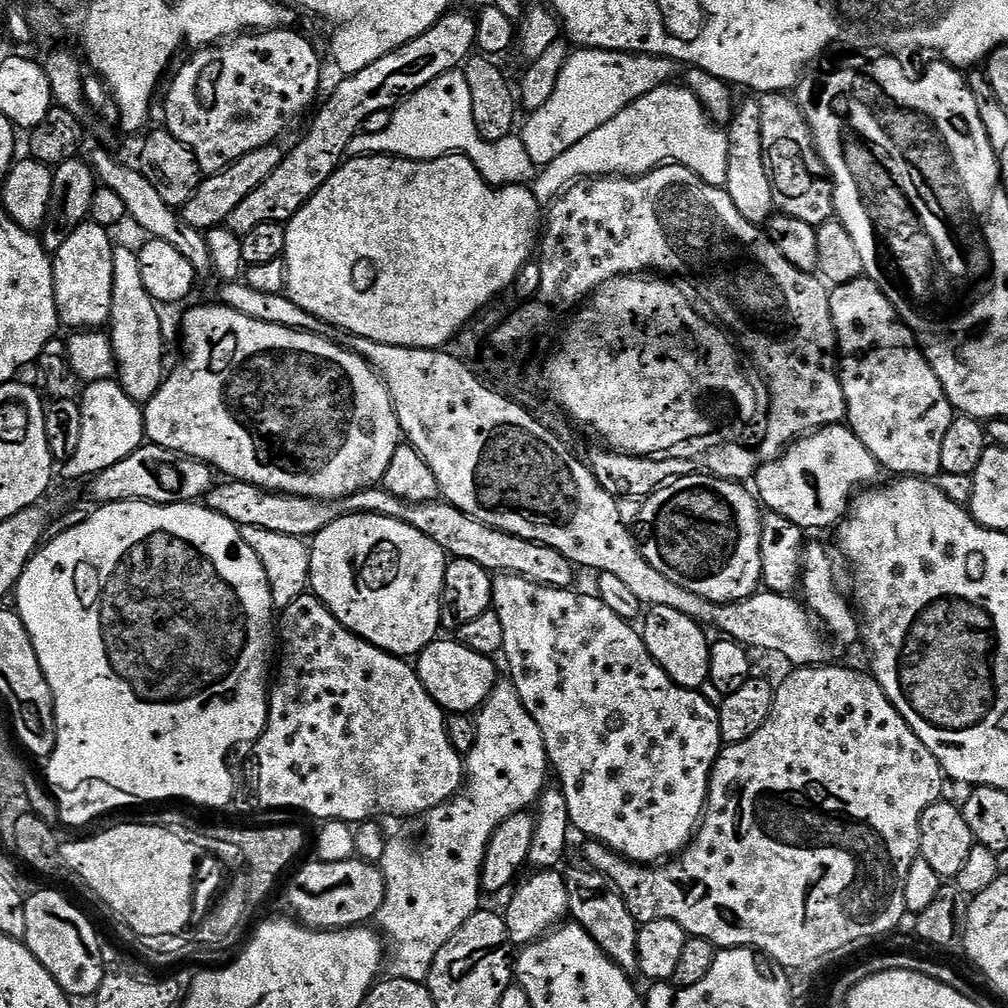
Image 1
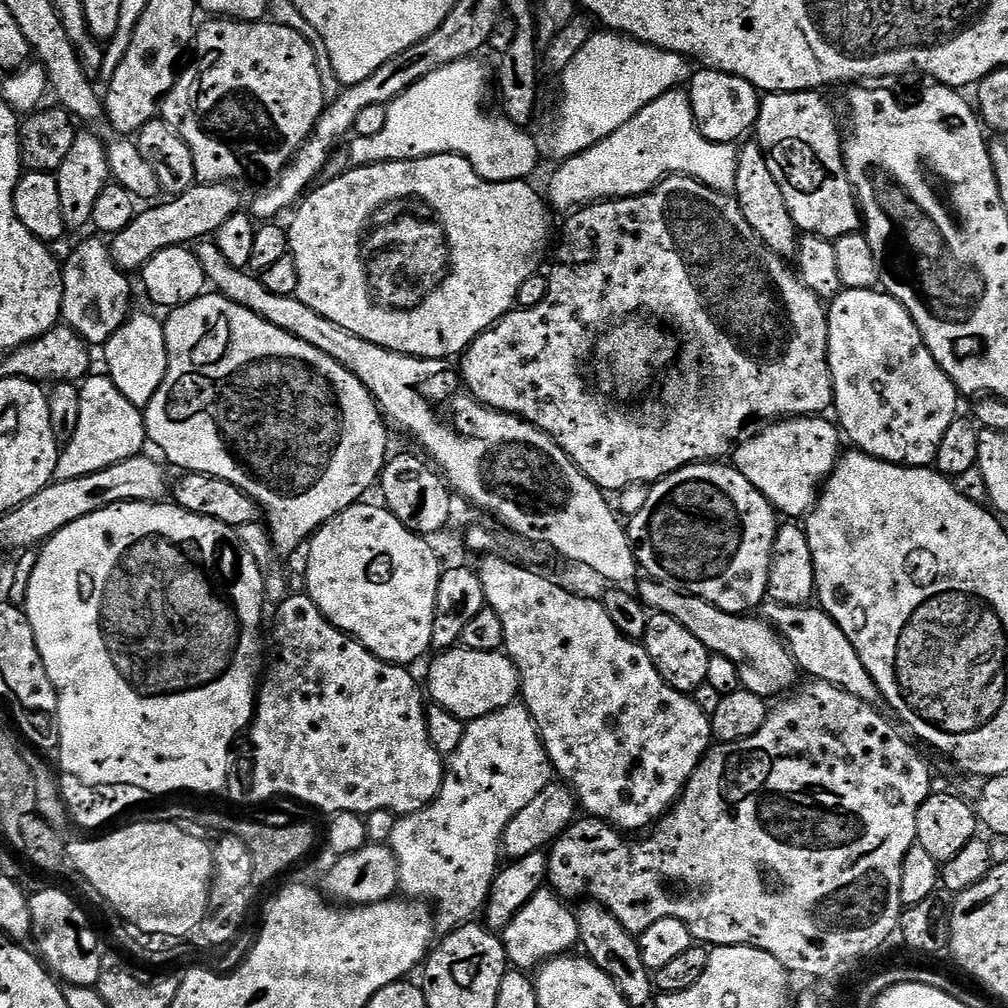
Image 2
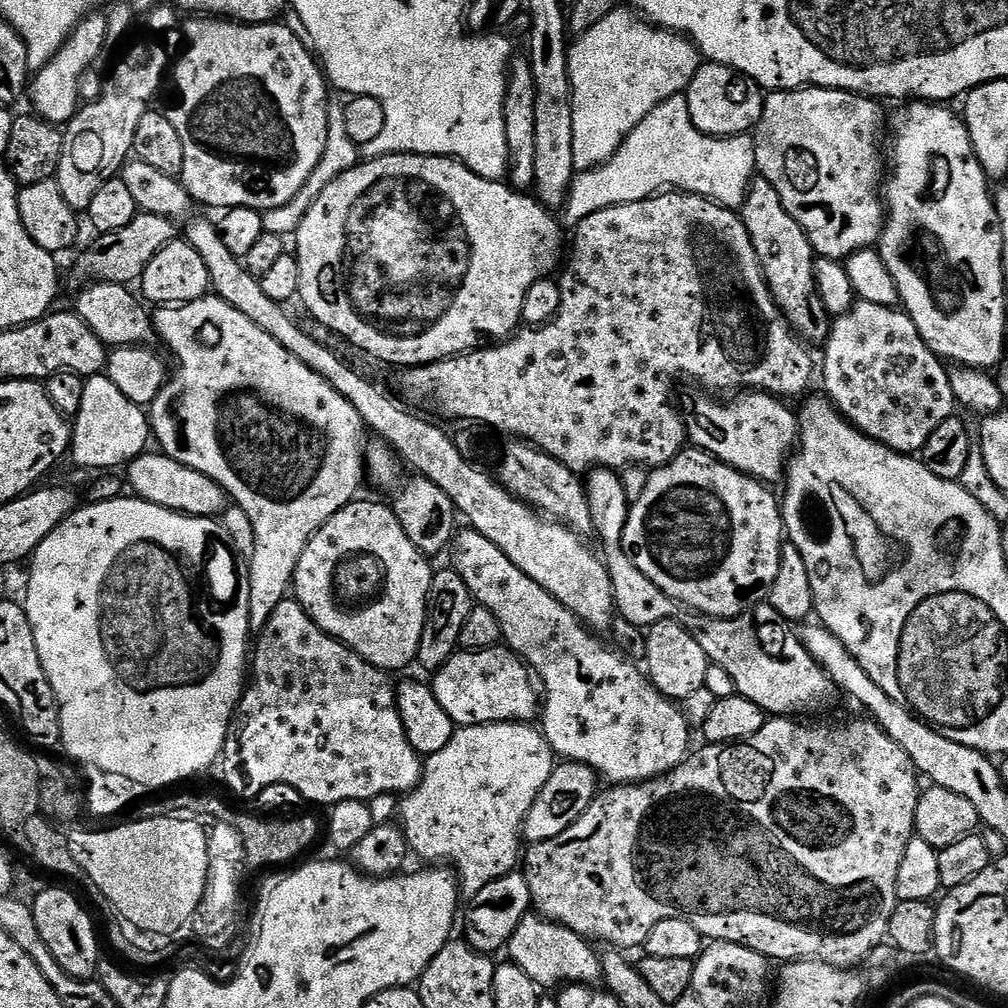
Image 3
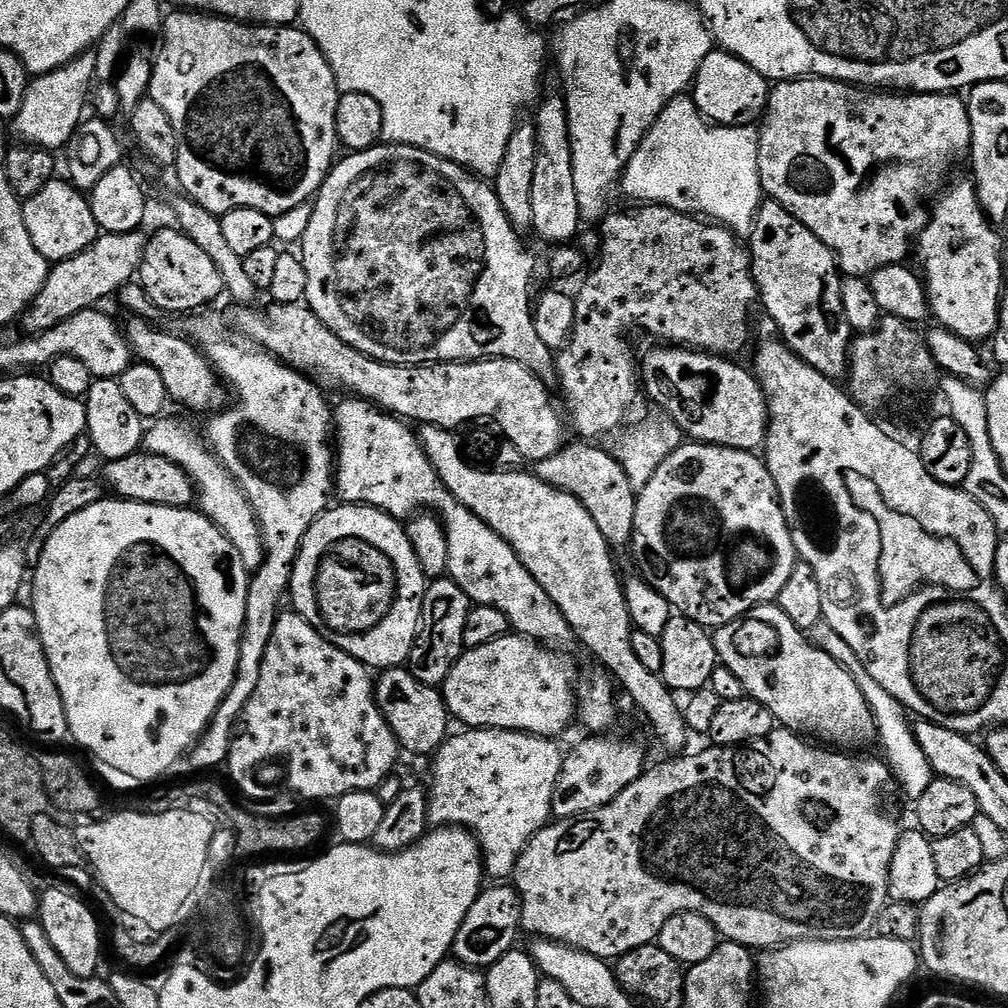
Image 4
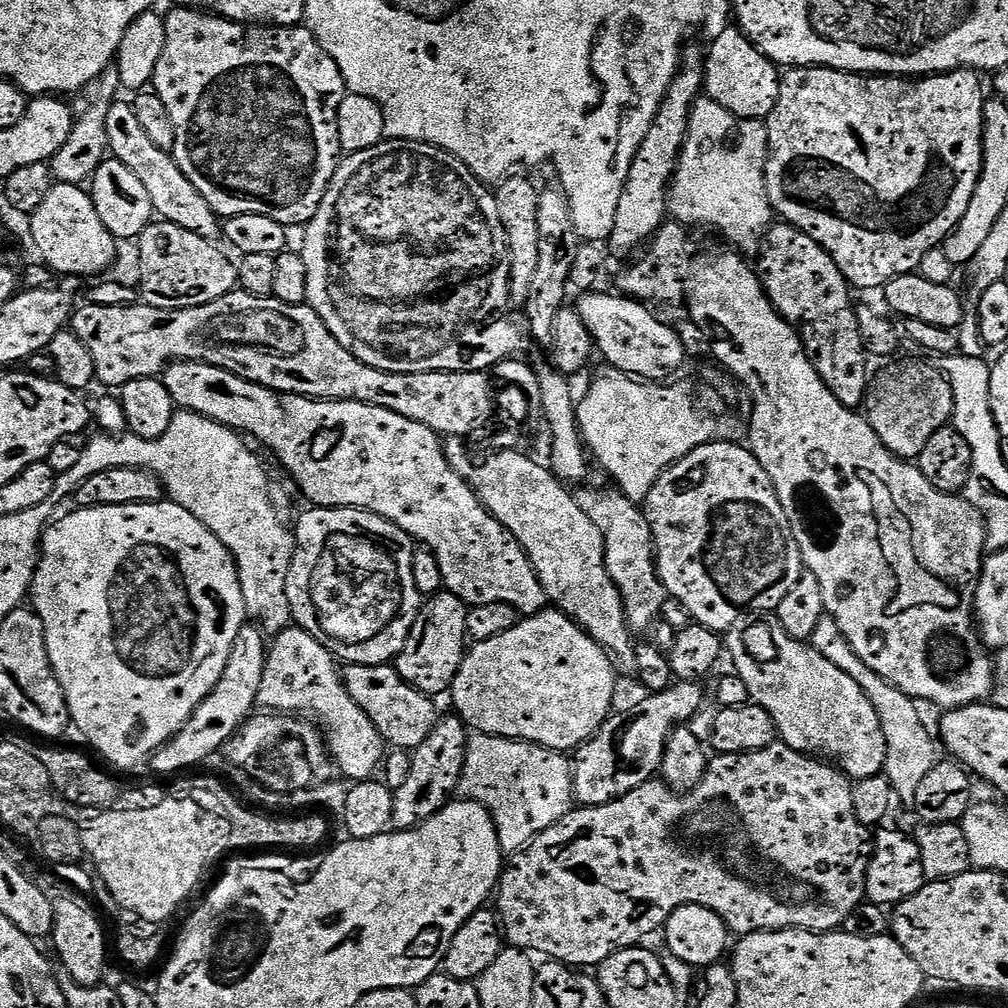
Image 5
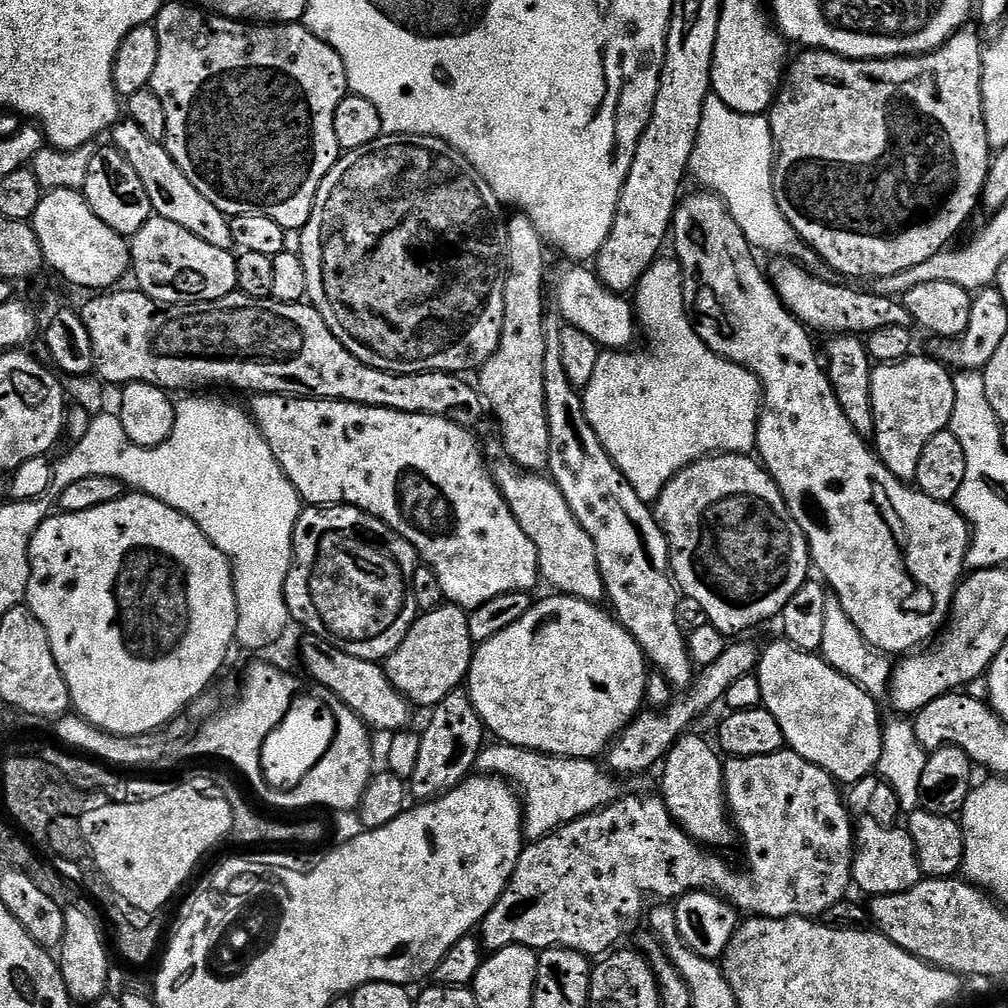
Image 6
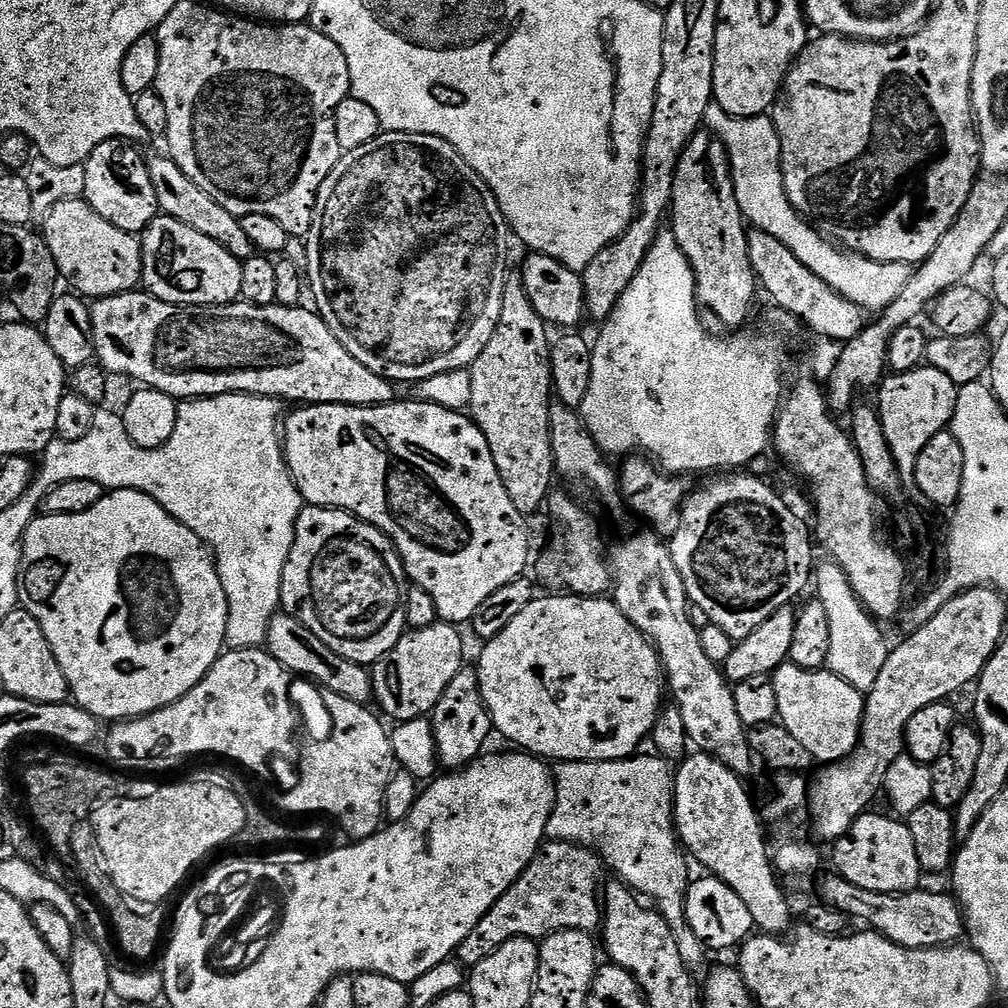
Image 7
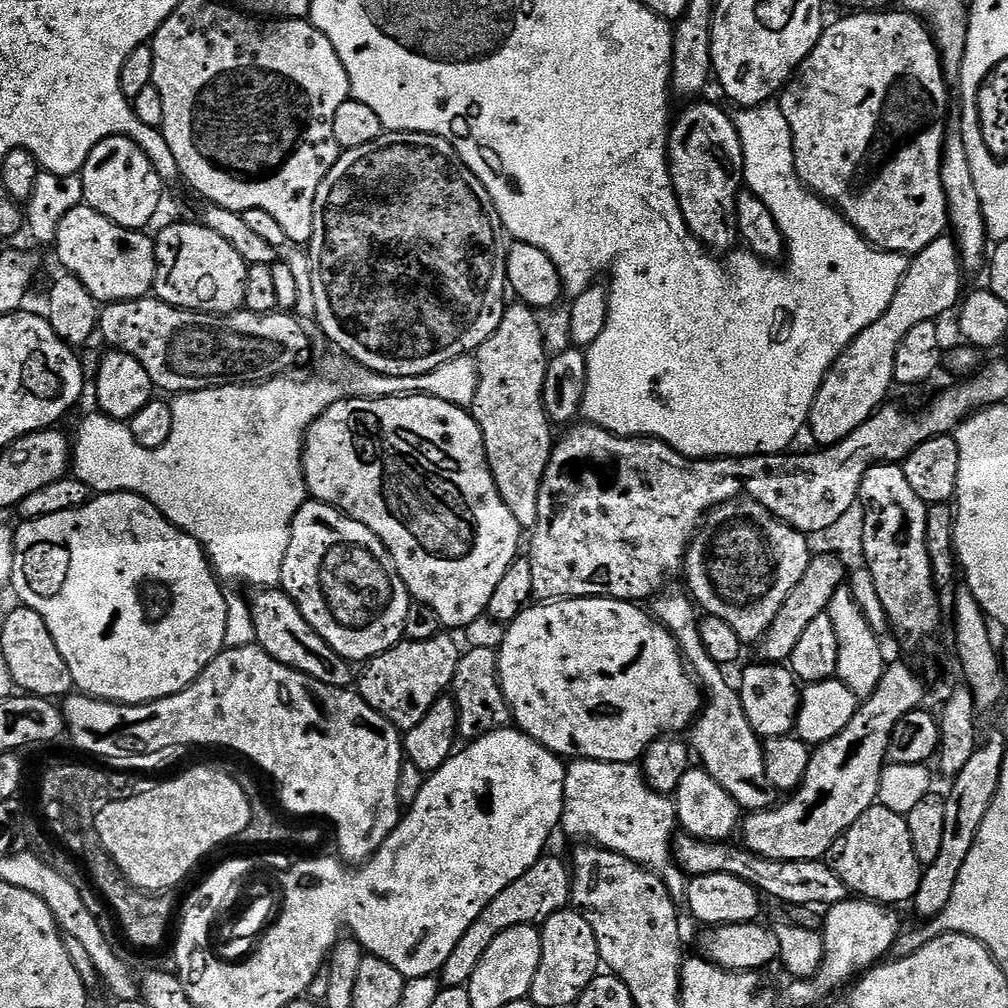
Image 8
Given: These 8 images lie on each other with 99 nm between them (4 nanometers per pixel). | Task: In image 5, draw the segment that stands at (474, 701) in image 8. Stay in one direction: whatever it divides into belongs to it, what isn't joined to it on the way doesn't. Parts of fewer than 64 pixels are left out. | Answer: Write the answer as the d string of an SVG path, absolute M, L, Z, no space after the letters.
M455 714L437 719L434 730L422 746L412 752L412 765L410 774L402 786L394 789L394 814L392 815L392 828L398 832L405 832L417 828L426 822L438 810L442 810L457 795L462 770L466 762L466 750L470 732L463 720Z

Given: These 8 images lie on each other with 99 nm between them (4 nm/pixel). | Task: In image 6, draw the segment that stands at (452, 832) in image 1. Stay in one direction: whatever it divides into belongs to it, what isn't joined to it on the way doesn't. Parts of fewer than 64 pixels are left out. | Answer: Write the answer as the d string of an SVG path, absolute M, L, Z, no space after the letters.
M492 742L481 751L475 771L485 776L498 776L516 789L524 809L524 835L529 841L534 841L541 840L564 824L605 808L621 795L622 791L615 784L617 781L596 763L595 759L571 760L568 756L546 756L529 748Z

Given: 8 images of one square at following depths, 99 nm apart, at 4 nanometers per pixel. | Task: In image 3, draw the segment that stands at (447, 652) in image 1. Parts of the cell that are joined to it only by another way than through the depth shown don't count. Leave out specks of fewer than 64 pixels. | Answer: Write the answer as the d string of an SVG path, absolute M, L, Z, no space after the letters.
M497 646L481 652L457 650L442 667L435 669L434 676L436 681L430 684L432 693L457 726L532 722L535 716L537 719L542 704L537 685L528 665L507 647Z

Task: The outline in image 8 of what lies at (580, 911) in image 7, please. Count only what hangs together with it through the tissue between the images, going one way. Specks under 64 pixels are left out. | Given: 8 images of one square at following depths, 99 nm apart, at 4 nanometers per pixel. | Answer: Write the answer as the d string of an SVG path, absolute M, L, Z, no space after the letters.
M551 854L541 856L533 868L526 870L526 874L518 878L518 882L506 886L506 890L502 890L502 894L498 894L498 898L494 898L494 902L490 902L490 906L486 906L482 914L478 914L470 930L466 930L462 938L458 938L458 944L454 946L442 969L443 987L465 987L474 974L474 966L478 966L482 954L486 954L486 946L490 946L490 942L494 942L494 938L498 938L502 930L510 930L523 924L543 925L544 920L550 918L550 914L569 907L571 899L572 874L569 865L565 861L563 864L558 857Z

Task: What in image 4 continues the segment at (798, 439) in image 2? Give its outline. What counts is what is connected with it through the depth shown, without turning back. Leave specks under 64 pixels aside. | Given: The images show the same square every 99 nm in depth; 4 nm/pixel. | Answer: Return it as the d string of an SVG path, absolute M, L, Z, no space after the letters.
M656 346L642 356L642 386L653 402L665 408L667 419L680 427L689 441L701 444L717 444L720 448L737 448L743 452L756 452L764 447L764 435L768 432L768 403L760 384L751 371L748 372L731 359L714 356L683 346Z

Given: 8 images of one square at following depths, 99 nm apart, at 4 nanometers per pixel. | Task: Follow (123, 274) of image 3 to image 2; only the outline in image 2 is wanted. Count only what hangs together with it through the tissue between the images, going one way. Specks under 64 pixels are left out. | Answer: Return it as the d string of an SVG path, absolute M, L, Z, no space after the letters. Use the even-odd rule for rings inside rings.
M197 182L181 196L165 199L165 204L157 203L155 206L145 207L148 208L145 212L144 209L137 211L130 226L111 237L110 247L116 264L129 274L139 273L144 264L150 262L150 258L154 258L154 254L162 250L188 246L205 238L215 237L222 222L226 222L226 218L230 218L235 212L241 211L240 192L236 188L239 187L231 183ZM156 206L157 208L152 208Z

